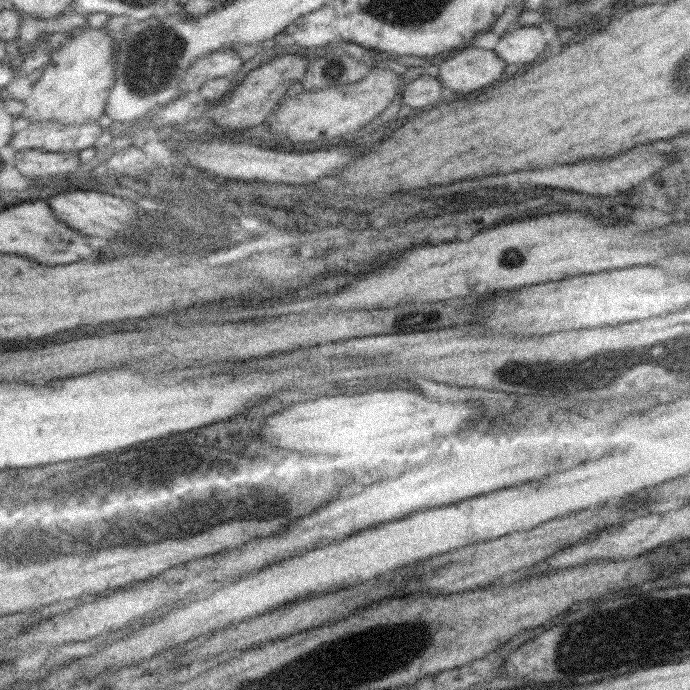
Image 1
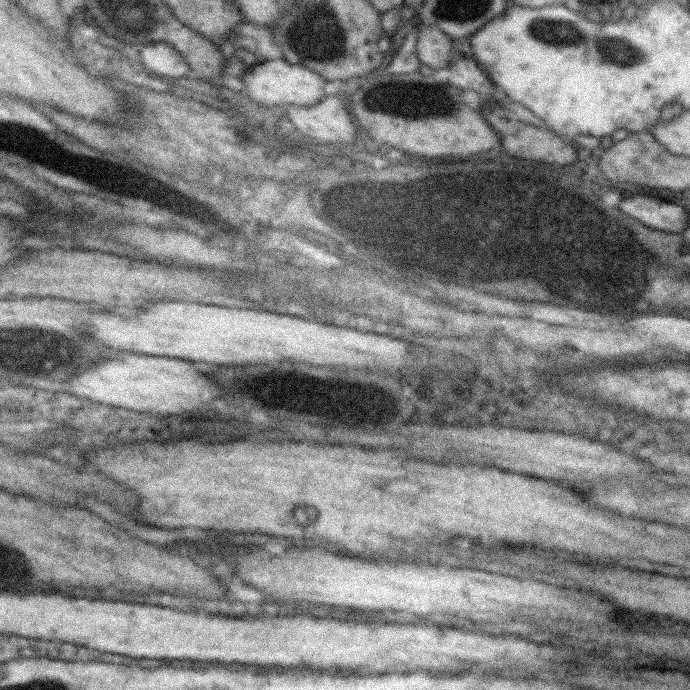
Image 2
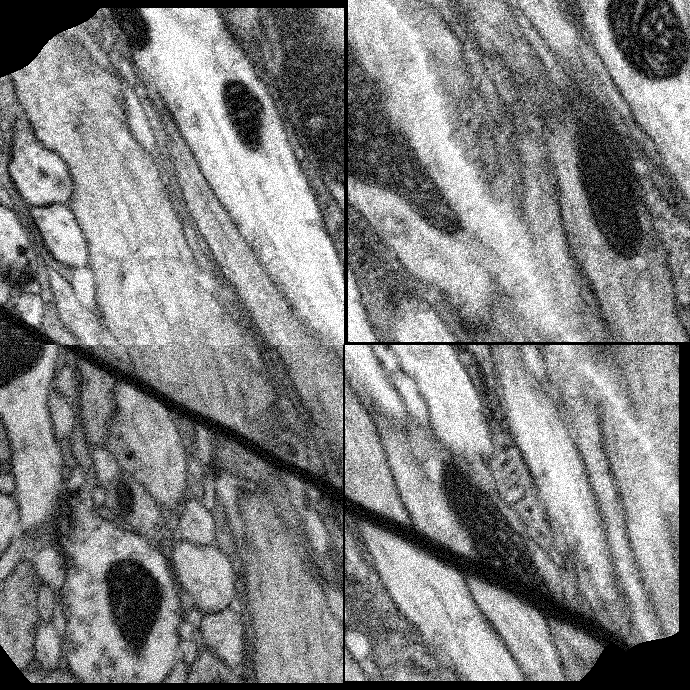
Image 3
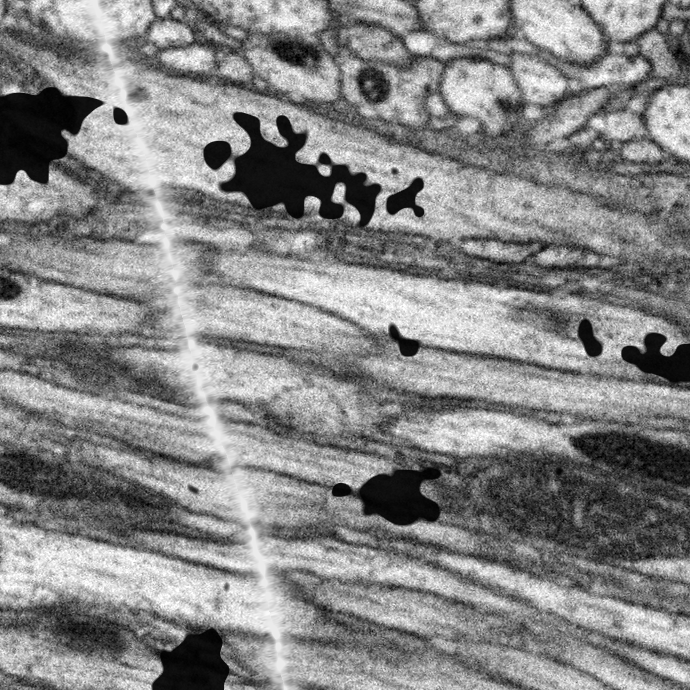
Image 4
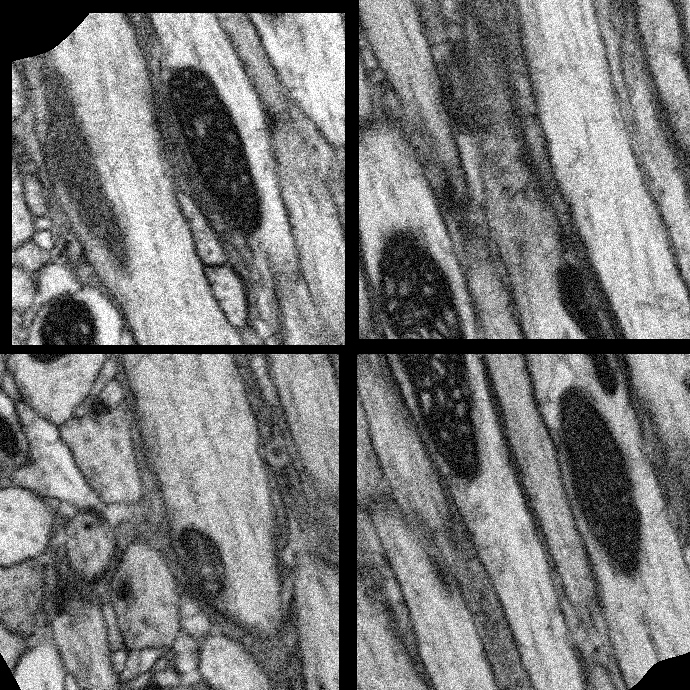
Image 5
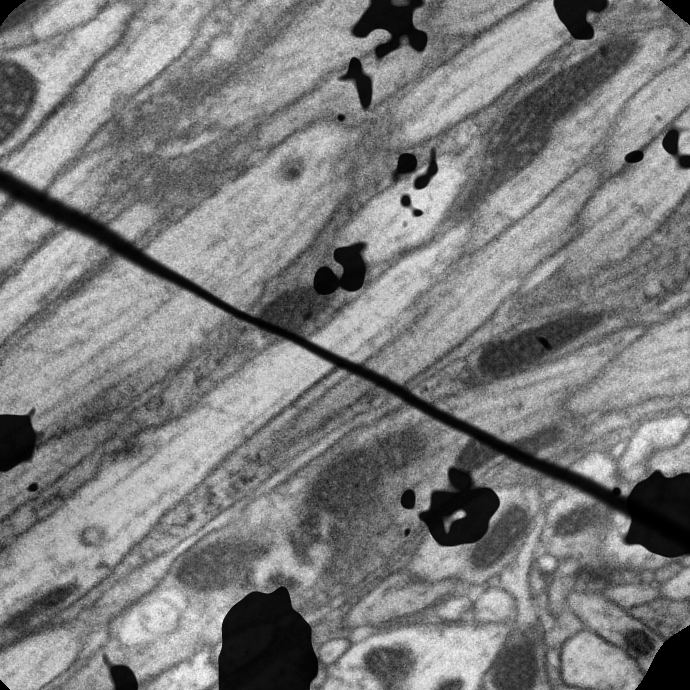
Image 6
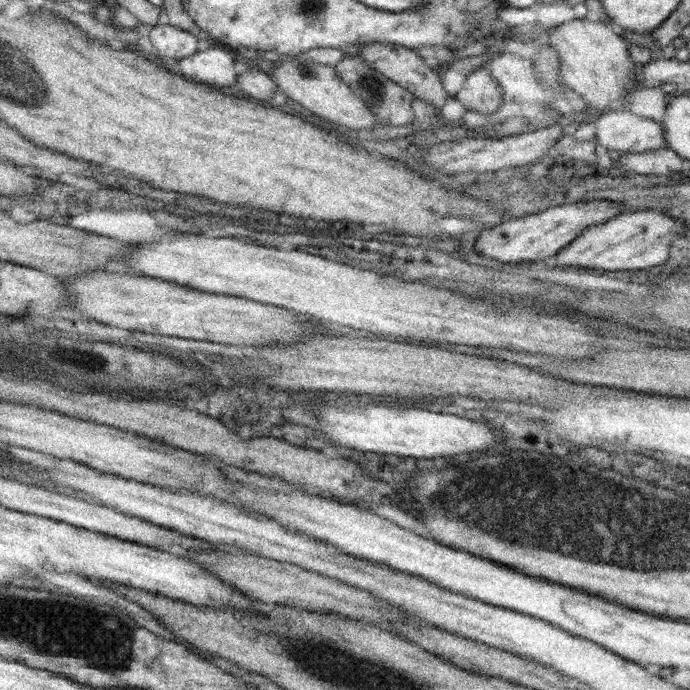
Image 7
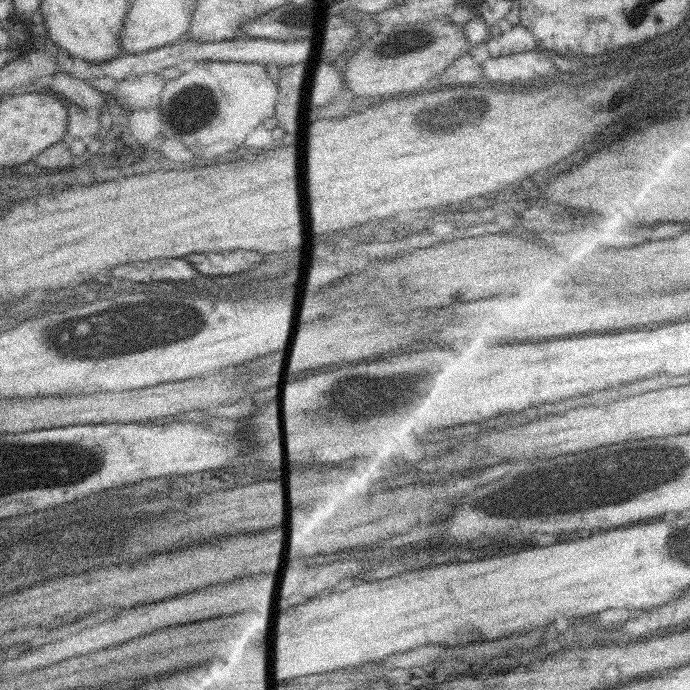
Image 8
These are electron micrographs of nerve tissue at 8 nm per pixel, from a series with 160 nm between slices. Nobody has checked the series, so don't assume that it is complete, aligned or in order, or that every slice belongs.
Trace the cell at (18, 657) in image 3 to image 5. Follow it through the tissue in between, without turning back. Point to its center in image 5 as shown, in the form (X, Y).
(12, 594)

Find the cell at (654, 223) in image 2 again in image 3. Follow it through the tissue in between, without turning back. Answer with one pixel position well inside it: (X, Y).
(65, 240)

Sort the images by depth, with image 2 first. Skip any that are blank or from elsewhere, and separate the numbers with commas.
2, 6, 3, 1, 7, 4, 8, 5

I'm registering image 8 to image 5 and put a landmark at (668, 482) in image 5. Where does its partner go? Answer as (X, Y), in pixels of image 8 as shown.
(608, 542)

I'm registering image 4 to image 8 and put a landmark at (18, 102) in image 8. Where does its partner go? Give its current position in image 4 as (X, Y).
(679, 97)

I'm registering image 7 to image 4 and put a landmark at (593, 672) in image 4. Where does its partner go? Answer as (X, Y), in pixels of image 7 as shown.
(595, 681)

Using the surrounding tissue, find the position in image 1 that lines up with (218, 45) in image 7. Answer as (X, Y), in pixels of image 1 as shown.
(478, 45)

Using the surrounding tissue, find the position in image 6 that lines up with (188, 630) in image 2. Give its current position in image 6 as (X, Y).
(243, 43)

